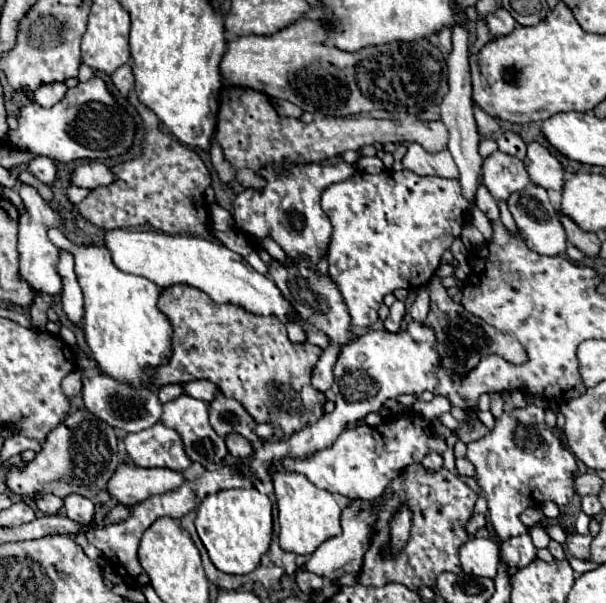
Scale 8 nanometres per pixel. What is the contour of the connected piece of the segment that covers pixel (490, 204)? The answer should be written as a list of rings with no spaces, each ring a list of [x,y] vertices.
[[[480,182],[478,190],[476,190],[476,204],[482,212],[486,212],[486,216],[490,220],[496,220],[498,218],[498,202],[496,198],[492,198],[492,194],[488,194],[488,188]]]

